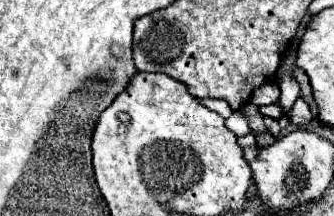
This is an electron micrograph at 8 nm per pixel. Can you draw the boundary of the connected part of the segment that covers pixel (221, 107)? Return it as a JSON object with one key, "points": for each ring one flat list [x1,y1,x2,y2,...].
{"points":[[198,99,198,101,205,107,219,113,224,119,233,113,230,105,222,99]]}

